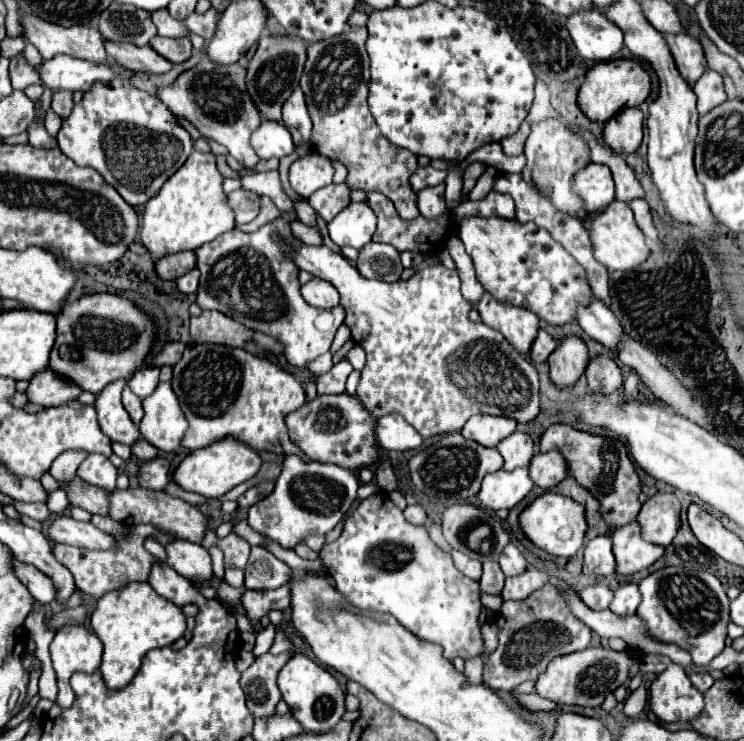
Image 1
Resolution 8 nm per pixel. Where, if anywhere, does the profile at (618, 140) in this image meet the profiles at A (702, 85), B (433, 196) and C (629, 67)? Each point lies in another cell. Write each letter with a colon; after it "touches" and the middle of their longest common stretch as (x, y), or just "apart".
A: apart
B: apart
C: touches (620, 110)

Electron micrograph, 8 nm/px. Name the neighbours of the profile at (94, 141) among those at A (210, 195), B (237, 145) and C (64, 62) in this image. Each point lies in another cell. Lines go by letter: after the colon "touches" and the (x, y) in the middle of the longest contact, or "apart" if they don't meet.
A: touches (168, 178)
B: touches (166, 107)
C: touches (100, 82)

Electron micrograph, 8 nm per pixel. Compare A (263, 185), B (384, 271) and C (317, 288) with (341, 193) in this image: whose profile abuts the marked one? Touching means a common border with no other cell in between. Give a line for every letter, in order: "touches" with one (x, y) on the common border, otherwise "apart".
A: apart
B: apart
C: apart

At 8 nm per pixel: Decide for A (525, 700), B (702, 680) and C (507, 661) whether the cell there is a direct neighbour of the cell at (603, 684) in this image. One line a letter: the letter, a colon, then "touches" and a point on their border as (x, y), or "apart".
A: touches (542, 696)
B: apart
C: touches (562, 655)

